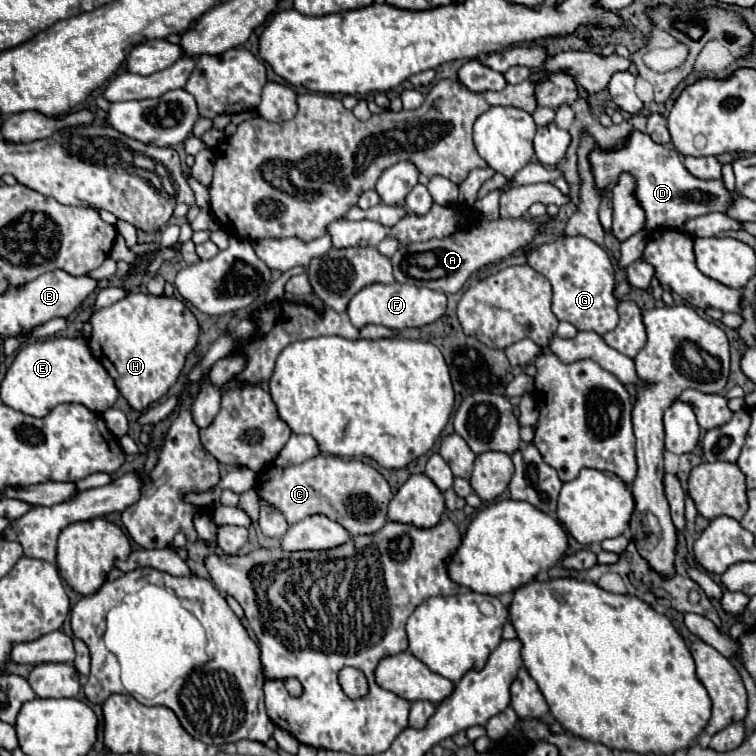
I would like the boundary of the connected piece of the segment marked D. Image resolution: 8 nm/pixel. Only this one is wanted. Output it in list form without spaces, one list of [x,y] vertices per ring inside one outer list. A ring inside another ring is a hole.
[[[632,130],[626,138],[626,146],[616,148],[616,150],[604,150],[596,146],[588,154],[590,170],[594,176],[594,184],[600,194],[610,190],[622,172],[632,174],[636,180],[636,202],[642,206],[646,212],[646,230],[656,230],[656,228],[682,228],[688,220],[696,216],[704,216],[710,212],[726,212],[728,204],[732,202],[732,194],[724,188],[724,182],[720,180],[696,180],[692,176],[676,150],[666,148],[656,144],[648,134]]]

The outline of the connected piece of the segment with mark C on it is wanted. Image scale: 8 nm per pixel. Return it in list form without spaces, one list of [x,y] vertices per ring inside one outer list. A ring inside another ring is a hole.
[[[328,454],[288,468],[268,464],[258,474],[256,494],[260,500],[282,512],[288,524],[296,524],[312,514],[322,514],[344,526],[352,536],[378,532],[386,524],[388,502],[392,500],[388,482],[370,464]]]

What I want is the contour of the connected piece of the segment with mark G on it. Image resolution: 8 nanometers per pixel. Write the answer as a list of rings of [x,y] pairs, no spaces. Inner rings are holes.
[[[574,236],[574,238],[564,238],[560,242],[550,242],[542,244],[540,248],[534,248],[528,256],[528,264],[546,276],[554,288],[552,296],[552,312],[558,316],[558,320],[566,320],[574,324],[578,330],[594,330],[596,334],[610,332],[618,324],[618,312],[616,312],[616,298],[612,296],[614,290],[614,266],[610,262],[610,256],[602,246],[592,242],[586,236]]]

